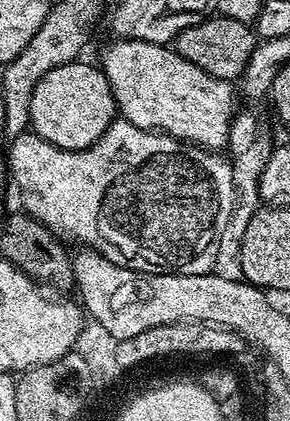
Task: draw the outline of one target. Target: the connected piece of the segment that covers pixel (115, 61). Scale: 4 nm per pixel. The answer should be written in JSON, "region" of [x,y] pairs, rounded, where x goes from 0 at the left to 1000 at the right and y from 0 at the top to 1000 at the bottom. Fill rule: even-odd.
{"region":[[[403,90],[348,133],[341,159],[383,204],[407,268],[510,314],[562,314],[710,356],[772,354],[790,292],[810,273],[807,202],[686,166],[686,157],[645,147],[593,112],[566,114],[514,95]]]}

